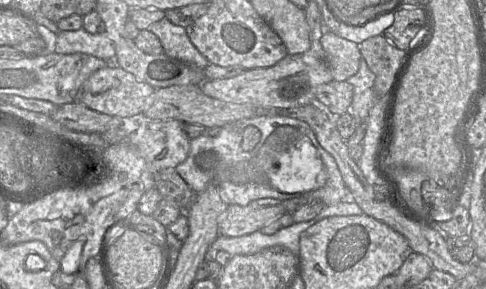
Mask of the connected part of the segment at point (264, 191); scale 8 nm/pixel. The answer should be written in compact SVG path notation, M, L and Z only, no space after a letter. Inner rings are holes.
M280 114L242 119L222 128L208 129L207 134L190 140L188 157L175 168L196 193L216 186L227 205L240 206L263 198L301 197L321 201L326 206L352 201L334 158L319 144L306 122ZM248 126L258 128L261 138L252 151L246 152L241 142L243 130Z

